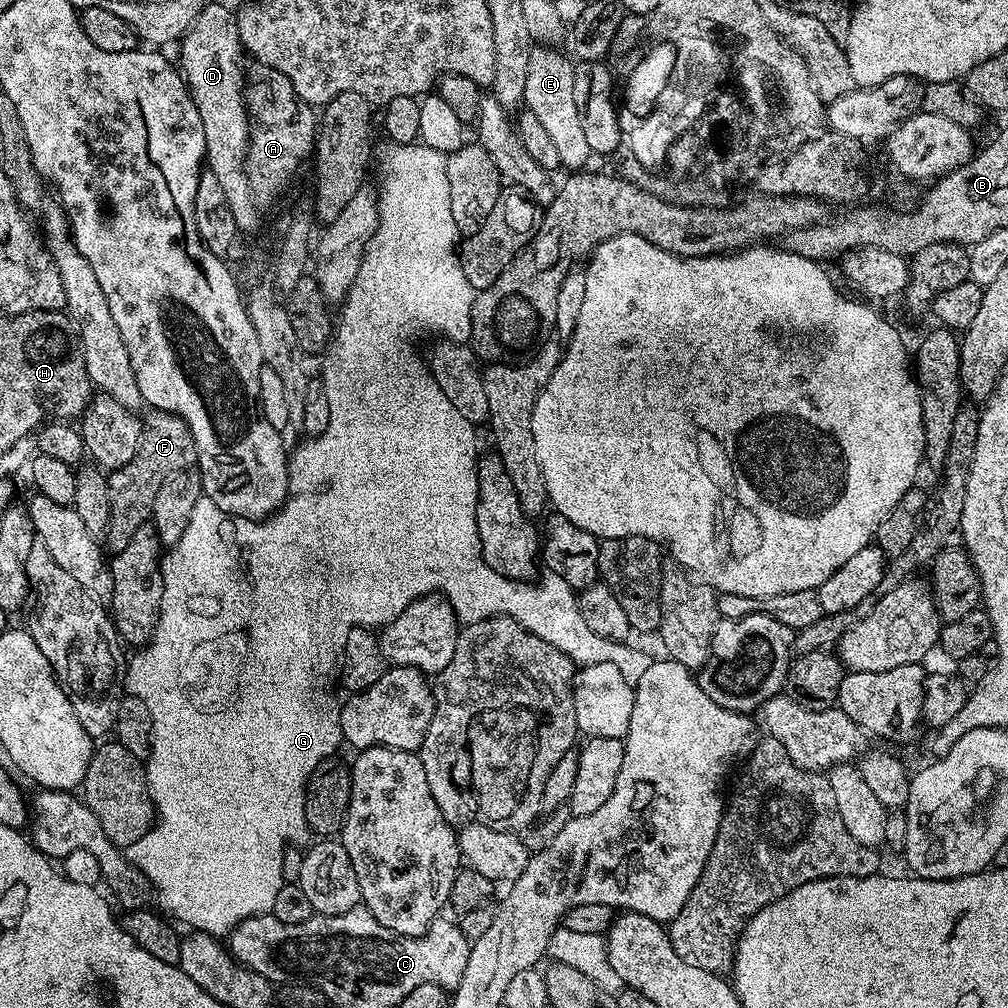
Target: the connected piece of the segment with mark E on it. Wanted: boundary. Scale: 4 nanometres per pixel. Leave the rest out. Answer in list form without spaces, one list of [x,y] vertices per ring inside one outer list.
[[[556,46],[533,47],[526,70],[526,90],[523,107],[538,114],[542,127],[550,134],[554,146],[560,155],[560,163],[568,170],[580,170],[593,155],[590,145],[586,143],[586,133],[582,131],[582,118],[578,102],[574,98],[574,78],[576,69],[567,55],[563,56]]]

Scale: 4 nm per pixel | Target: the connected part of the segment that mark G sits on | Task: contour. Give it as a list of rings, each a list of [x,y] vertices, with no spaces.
[[[422,143],[415,144],[397,144],[389,147],[389,152],[385,154],[384,161],[381,162],[380,168],[384,171],[384,177],[380,180],[380,188],[378,187],[378,199],[380,202],[380,224],[376,227],[376,233],[368,239],[368,245],[364,251],[362,258],[362,266],[358,270],[356,280],[353,282],[351,288],[348,289],[346,303],[343,305],[344,313],[339,313],[338,323],[334,328],[334,335],[330,347],[327,349],[324,360],[324,373],[322,379],[324,381],[324,389],[330,398],[330,422],[326,422],[326,430],[322,430],[320,436],[314,436],[305,439],[305,444],[300,444],[296,449],[291,449],[288,458],[288,498],[285,500],[284,505],[278,511],[272,513],[271,516],[263,520],[241,520],[239,518],[233,519],[227,512],[222,512],[213,500],[201,498],[194,505],[194,510],[190,511],[189,522],[186,525],[186,530],[183,531],[182,536],[178,542],[169,547],[162,556],[162,567],[160,573],[164,579],[164,589],[162,590],[162,606],[160,607],[160,617],[156,623],[156,629],[152,631],[152,639],[147,644],[139,649],[140,652],[132,661],[127,661],[126,671],[122,676],[122,683],[126,689],[127,695],[137,696],[142,698],[142,702],[146,702],[146,710],[150,710],[152,715],[152,749],[146,758],[144,764],[144,773],[148,779],[148,789],[152,795],[152,803],[156,805],[156,819],[154,827],[151,832],[147,832],[142,838],[138,838],[138,842],[134,842],[126,850],[126,855],[130,863],[138,869],[149,884],[152,885],[154,893],[154,900],[161,904],[159,907],[173,921],[181,920],[184,924],[189,924],[189,929],[197,932],[209,932],[211,936],[217,938],[224,938],[231,933],[232,929],[237,924],[241,924],[246,918],[251,916],[262,916],[271,913],[274,906],[274,897],[277,896],[278,890],[285,884],[283,880],[283,856],[286,849],[293,842],[291,840],[300,840],[306,836],[308,832],[308,823],[306,822],[306,786],[312,771],[318,766],[318,762],[335,757],[339,748],[342,748],[342,741],[344,735],[342,734],[342,726],[340,725],[340,704],[331,696],[332,680],[334,684],[334,673],[338,668],[338,661],[340,659],[340,651],[344,649],[344,639],[348,636],[348,632],[352,628],[367,628],[369,630],[380,630],[389,624],[394,618],[398,618],[398,614],[402,614],[402,610],[406,610],[406,606],[410,606],[415,600],[420,599],[422,596],[430,596],[439,594],[445,600],[450,602],[450,606],[456,611],[457,621],[461,625],[467,626],[474,622],[482,622],[491,616],[509,616],[518,621],[527,632],[534,634],[538,638],[542,638],[542,642],[546,642],[550,646],[554,646],[562,654],[566,654],[571,658],[572,663],[577,666],[586,664],[597,664],[598,662],[610,662],[614,666],[618,666],[622,670],[622,678],[626,678],[626,682],[635,685],[642,678],[642,674],[646,674],[650,663],[650,656],[647,656],[640,648],[631,648],[631,643],[621,642],[618,640],[611,640],[610,638],[602,638],[600,634],[594,634],[594,630],[590,630],[590,626],[586,626],[586,618],[582,618],[582,610],[580,609],[580,601],[577,593],[566,582],[562,582],[562,578],[558,578],[558,574],[545,571],[539,577],[540,584],[521,582],[518,580],[507,580],[502,574],[498,574],[480,554],[480,539],[478,538],[478,522],[476,521],[476,503],[478,502],[478,474],[476,473],[476,461],[478,459],[478,451],[476,452],[476,432],[477,429],[466,418],[462,418],[462,414],[458,414],[453,404],[450,403],[450,398],[446,398],[446,394],[442,394],[442,390],[438,386],[438,382],[432,377],[431,372],[428,371],[428,365],[416,353],[416,348],[412,345],[411,336],[416,332],[416,324],[436,324],[437,337],[451,340],[453,342],[468,342],[472,338],[472,307],[476,301],[477,289],[470,286],[470,282],[466,282],[466,274],[462,274],[462,266],[460,265],[460,254],[458,251],[458,233],[454,226],[454,218],[450,214],[450,178],[446,178],[446,162],[448,161],[445,153],[434,150],[430,146]]]

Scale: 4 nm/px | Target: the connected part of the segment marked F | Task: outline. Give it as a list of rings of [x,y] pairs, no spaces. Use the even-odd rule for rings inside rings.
[[[152,410],[143,417],[138,450],[126,466],[113,468],[107,473],[110,486],[110,522],[106,533],[106,544],[113,553],[126,550],[130,538],[143,524],[149,523],[158,490],[172,472],[191,469],[196,464],[196,447],[190,434],[190,426],[181,416],[173,412]]]

